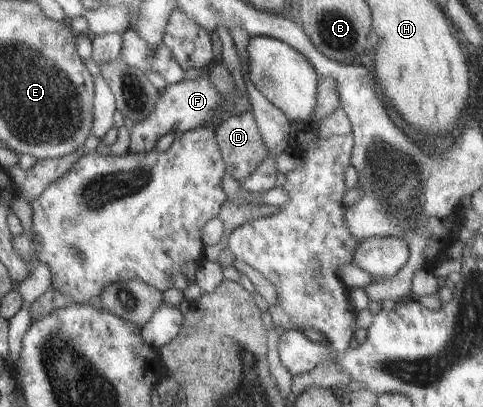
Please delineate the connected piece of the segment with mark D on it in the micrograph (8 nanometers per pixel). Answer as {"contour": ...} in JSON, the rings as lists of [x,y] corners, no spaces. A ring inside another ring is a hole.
{"contour":[[[251,112],[224,119],[215,129],[215,138],[226,162],[226,174],[237,181],[250,177],[262,168],[269,154]]]}

